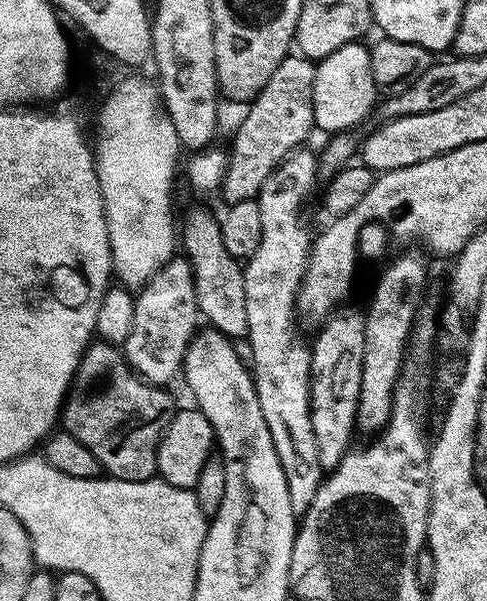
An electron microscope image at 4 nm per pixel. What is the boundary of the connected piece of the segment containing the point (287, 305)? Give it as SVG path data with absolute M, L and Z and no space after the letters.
M306 149L292 151L263 181L263 189L257 194L259 205L259 221L263 224L263 237L259 241L259 249L249 256L243 270L245 280L243 289L247 296L247 351L253 355L251 374L255 393L259 397L259 409L263 409L263 417L267 421L267 429L271 429L271 441L275 445L275 453L279 453L279 465L283 465L283 477L287 477L287 494L291 497L291 509L298 517L305 514L315 501L315 493L321 488L323 468L319 461L319 448L315 445L315 432L311 429L311 347L303 336L297 332L299 316L297 313L297 295L305 276L305 267L309 264L311 250L311 234L305 224L305 215L301 210L305 202L313 195L319 176L319 159Z

